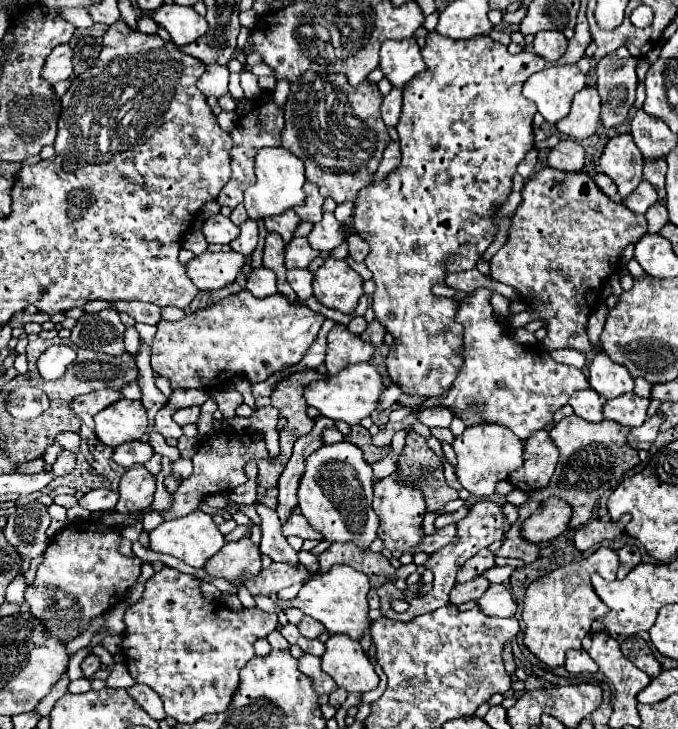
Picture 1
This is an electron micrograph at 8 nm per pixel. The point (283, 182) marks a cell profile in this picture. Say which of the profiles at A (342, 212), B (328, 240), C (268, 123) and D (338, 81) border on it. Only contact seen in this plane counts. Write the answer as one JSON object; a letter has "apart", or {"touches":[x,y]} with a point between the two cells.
{"A":"apart","B":"apart","C":{"touches":[254,170]},"D":{"touches":[297,158]}}

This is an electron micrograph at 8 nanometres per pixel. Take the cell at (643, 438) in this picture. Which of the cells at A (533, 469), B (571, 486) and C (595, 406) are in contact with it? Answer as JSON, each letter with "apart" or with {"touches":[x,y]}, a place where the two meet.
{"A":"apart","B":{"touches":[629,444]},"C":"apart"}

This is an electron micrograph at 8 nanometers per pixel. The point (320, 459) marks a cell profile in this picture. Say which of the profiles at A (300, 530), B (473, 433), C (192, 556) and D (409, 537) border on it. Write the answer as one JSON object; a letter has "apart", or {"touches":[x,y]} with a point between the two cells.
{"A":{"touches":[309,523]},"B":"apart","C":"apart","D":{"touches":[373,510]}}

